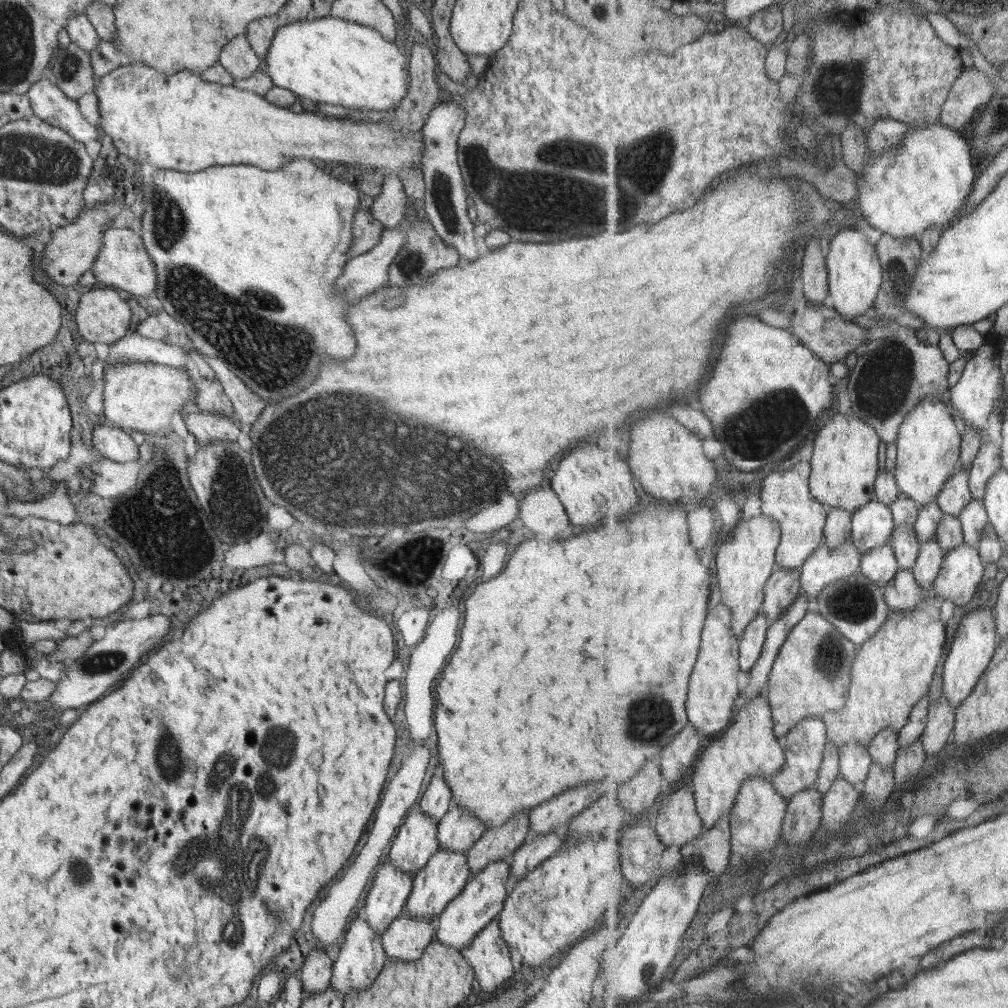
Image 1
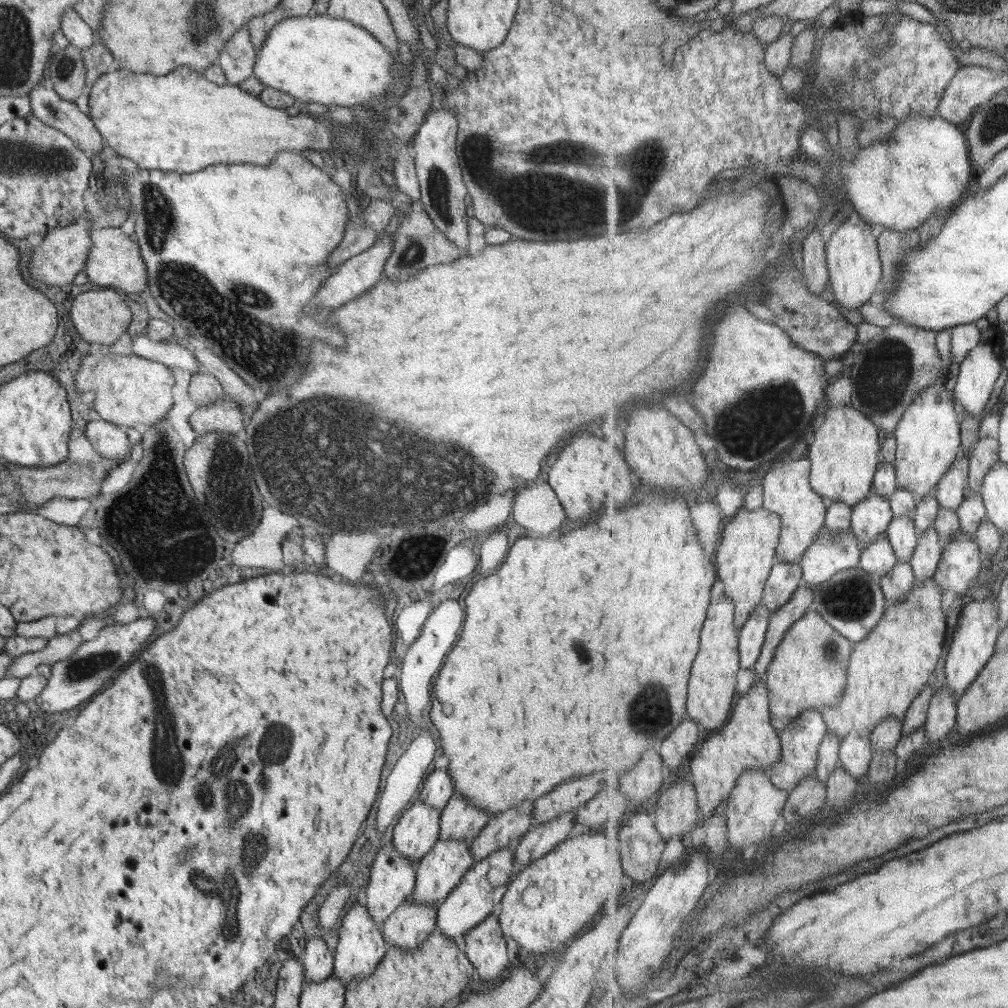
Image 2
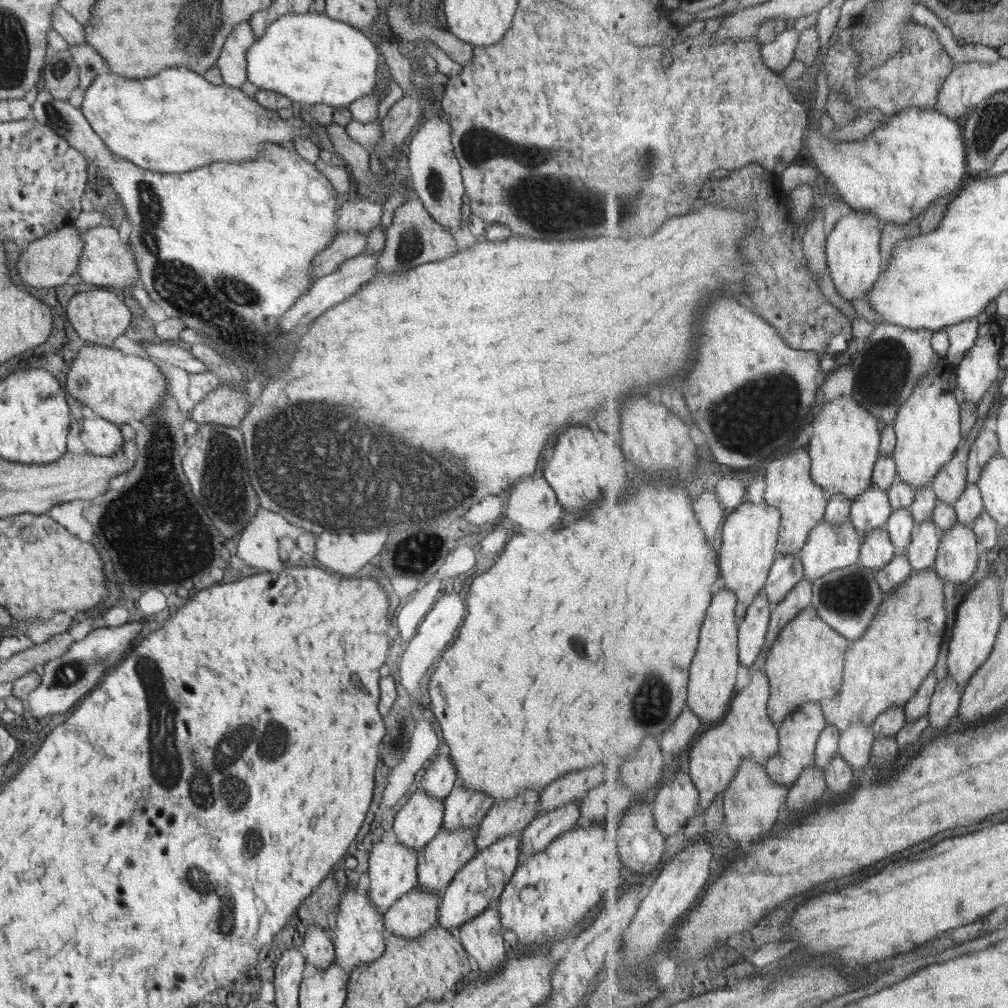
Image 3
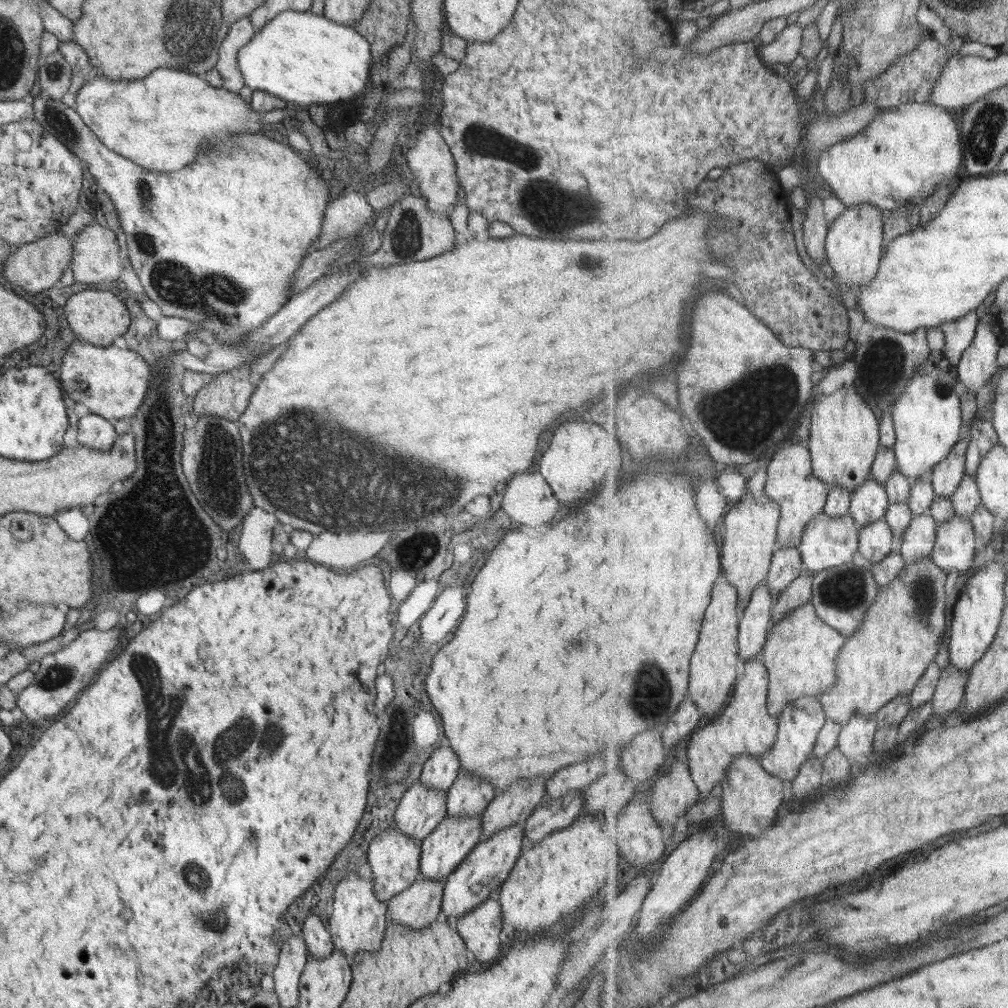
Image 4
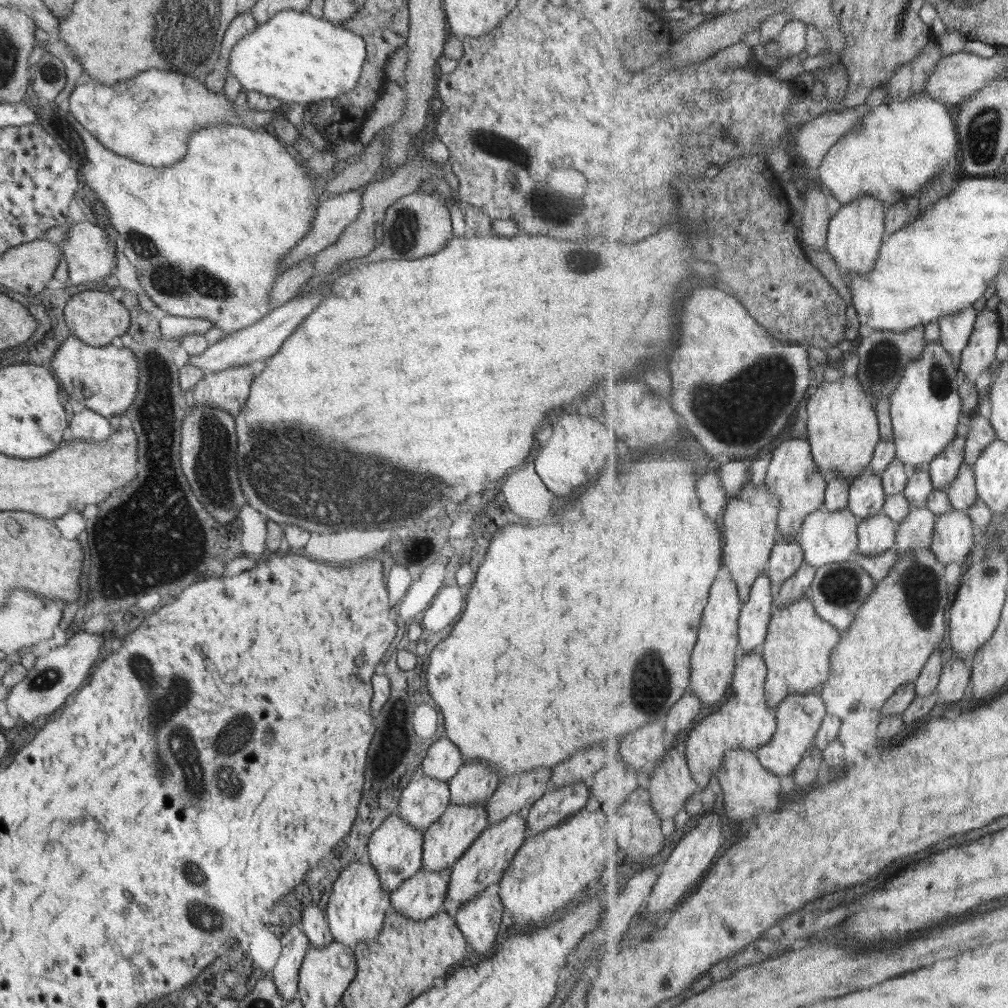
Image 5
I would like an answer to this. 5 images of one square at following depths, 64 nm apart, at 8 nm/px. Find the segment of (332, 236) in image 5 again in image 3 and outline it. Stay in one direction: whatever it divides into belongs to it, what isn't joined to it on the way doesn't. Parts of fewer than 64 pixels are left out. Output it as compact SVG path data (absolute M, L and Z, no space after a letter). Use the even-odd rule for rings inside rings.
M352 195L348 201L340 201L336 211L336 235L341 235L347 229L369 232L380 226L384 206L369 200L367 197Z

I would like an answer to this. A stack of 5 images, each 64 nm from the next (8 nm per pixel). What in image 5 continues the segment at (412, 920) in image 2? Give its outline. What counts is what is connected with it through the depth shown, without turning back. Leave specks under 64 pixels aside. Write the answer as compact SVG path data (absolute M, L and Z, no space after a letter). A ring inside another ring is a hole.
M450 867L442 871L421 868L389 894L391 910L416 921L432 917L443 909L450 874Z

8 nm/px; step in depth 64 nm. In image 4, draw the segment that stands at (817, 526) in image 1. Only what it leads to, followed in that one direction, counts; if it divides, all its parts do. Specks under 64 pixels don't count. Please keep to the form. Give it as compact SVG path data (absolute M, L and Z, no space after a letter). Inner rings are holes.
M804 442L786 445L769 464L767 493L783 506L779 538L784 547L799 547L804 542L804 531L826 512L833 487L816 475L815 468L813 452Z

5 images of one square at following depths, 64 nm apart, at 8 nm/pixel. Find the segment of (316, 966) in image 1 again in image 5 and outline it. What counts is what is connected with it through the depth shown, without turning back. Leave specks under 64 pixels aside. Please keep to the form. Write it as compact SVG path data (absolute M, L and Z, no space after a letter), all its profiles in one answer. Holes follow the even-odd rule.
M312 900L301 912L301 928L314 947L324 947L333 942L332 934L328 927L327 914L318 900Z

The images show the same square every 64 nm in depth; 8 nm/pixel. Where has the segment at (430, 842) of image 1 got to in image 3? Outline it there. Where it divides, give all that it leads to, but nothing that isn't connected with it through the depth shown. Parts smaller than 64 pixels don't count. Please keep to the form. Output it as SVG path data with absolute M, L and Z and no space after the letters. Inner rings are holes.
M416 790L396 809L392 824L397 840L414 851L422 851L442 827L444 803L424 790Z

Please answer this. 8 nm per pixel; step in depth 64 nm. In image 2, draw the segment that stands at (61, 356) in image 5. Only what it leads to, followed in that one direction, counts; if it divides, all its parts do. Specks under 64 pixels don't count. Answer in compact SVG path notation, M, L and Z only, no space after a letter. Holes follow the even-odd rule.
M89 351L76 373L76 392L86 395L94 392L93 406L106 422L128 428L144 426L146 430L160 419L168 416L169 410L174 406L172 396L172 383L174 376L170 376L170 369L159 362L154 362L138 355L120 355L110 351L100 356Z

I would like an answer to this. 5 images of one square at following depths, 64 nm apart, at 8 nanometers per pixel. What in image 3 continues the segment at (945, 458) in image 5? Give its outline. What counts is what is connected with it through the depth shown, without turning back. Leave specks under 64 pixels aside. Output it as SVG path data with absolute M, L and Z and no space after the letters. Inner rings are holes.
M974 438L967 439L966 445L956 454L955 460L948 462L946 469L940 472L939 477L932 483L943 502L956 505L962 499L962 494L966 493L971 483L969 461L973 447Z

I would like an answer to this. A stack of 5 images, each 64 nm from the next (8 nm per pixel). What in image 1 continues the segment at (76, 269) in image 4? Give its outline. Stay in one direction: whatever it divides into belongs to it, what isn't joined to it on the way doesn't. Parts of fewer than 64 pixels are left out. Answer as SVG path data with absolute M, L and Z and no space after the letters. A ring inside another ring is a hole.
M109 228L102 235L102 247L92 263L92 274L105 288L115 288L126 296L135 295L143 300L150 293L156 294L156 266L144 247L141 236L130 228Z

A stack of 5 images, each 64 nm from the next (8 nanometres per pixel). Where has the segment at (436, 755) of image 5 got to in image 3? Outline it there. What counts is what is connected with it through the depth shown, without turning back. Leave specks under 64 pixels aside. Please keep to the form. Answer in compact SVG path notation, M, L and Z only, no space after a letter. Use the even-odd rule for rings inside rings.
M448 754L438 756L428 766L422 780L420 780L420 786L424 788L428 795L442 800L450 794L456 784L458 784L456 765L452 763L452 759Z

